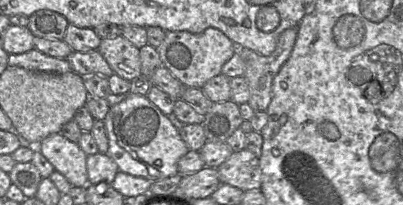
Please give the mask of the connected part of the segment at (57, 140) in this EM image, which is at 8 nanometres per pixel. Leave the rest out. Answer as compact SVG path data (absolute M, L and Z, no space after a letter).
M61 133L51 134L37 146L42 155L52 164L54 170L61 173L73 187L88 185L87 155Z

